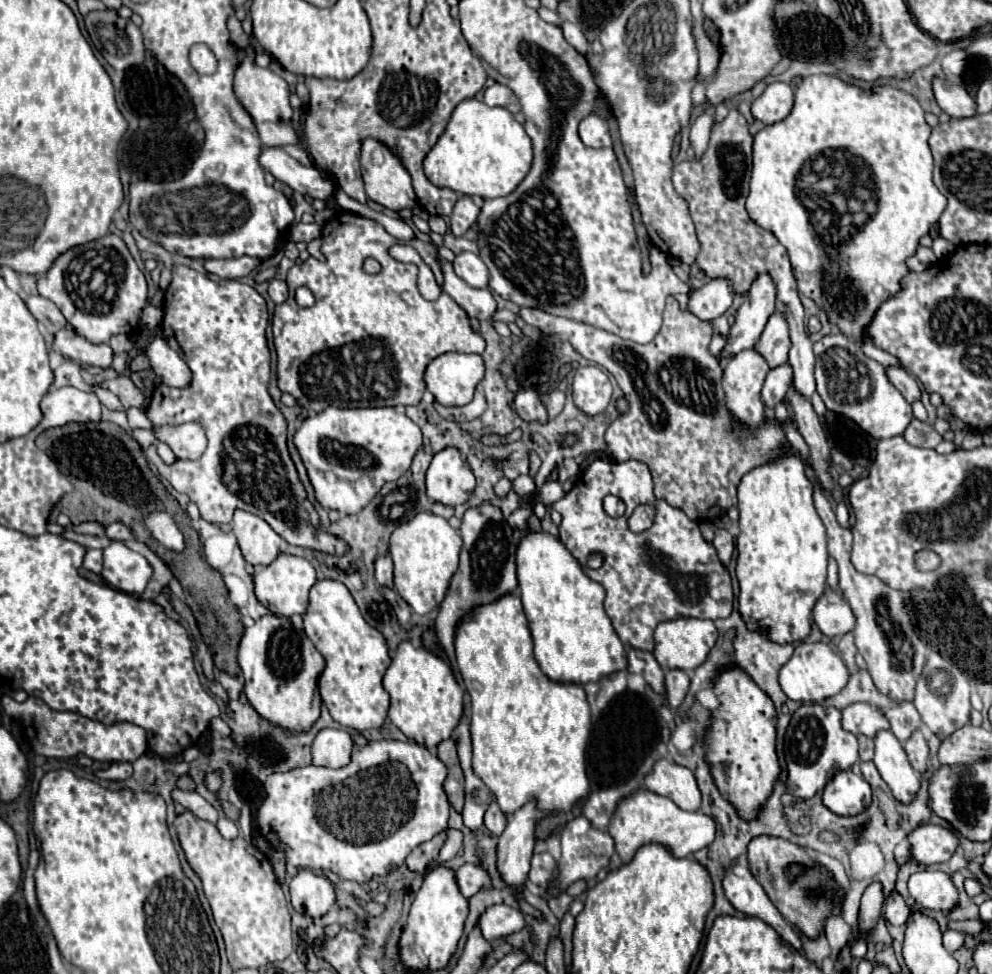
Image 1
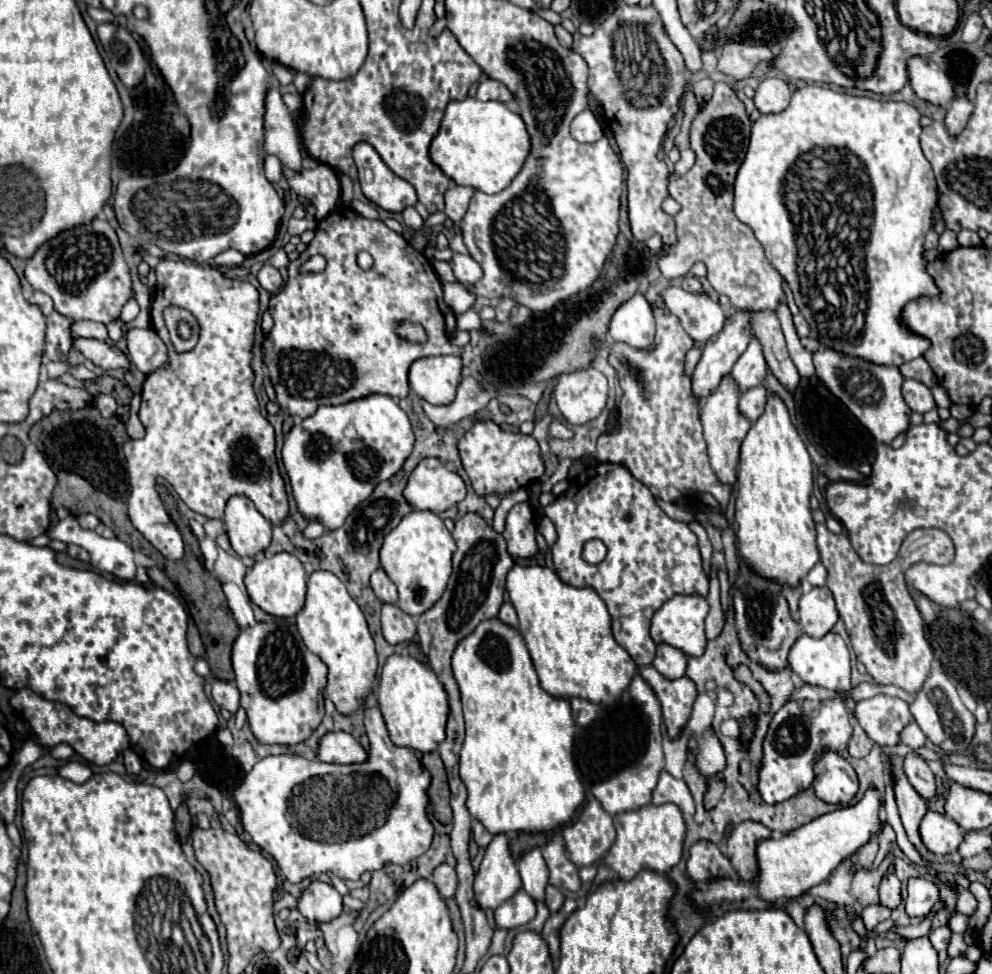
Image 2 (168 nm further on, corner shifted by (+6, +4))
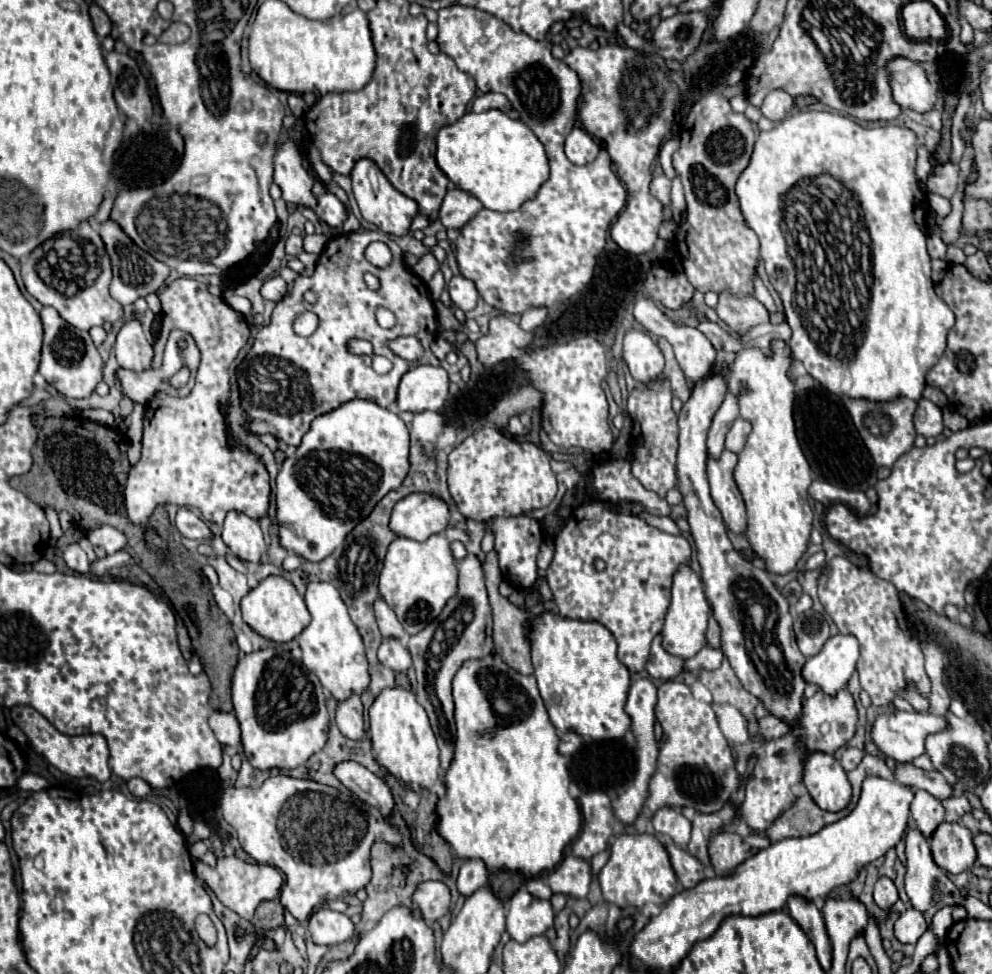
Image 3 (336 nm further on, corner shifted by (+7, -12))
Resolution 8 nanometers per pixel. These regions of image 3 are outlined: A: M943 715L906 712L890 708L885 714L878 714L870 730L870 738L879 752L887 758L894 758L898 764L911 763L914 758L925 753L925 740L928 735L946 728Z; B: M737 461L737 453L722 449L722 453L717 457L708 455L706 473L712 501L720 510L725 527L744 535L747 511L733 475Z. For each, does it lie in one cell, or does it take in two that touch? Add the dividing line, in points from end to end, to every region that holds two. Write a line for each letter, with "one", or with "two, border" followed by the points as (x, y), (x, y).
A: one
B: one

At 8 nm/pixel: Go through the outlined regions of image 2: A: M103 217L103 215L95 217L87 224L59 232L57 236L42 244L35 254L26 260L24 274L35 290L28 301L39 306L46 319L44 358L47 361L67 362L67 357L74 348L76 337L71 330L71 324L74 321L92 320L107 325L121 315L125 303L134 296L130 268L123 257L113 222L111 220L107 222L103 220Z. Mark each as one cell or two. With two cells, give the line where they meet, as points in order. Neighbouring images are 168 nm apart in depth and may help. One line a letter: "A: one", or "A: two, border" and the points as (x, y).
A: two, border (35, 291), (44, 291), (51, 298), (53, 306), (57, 311), (74, 320)

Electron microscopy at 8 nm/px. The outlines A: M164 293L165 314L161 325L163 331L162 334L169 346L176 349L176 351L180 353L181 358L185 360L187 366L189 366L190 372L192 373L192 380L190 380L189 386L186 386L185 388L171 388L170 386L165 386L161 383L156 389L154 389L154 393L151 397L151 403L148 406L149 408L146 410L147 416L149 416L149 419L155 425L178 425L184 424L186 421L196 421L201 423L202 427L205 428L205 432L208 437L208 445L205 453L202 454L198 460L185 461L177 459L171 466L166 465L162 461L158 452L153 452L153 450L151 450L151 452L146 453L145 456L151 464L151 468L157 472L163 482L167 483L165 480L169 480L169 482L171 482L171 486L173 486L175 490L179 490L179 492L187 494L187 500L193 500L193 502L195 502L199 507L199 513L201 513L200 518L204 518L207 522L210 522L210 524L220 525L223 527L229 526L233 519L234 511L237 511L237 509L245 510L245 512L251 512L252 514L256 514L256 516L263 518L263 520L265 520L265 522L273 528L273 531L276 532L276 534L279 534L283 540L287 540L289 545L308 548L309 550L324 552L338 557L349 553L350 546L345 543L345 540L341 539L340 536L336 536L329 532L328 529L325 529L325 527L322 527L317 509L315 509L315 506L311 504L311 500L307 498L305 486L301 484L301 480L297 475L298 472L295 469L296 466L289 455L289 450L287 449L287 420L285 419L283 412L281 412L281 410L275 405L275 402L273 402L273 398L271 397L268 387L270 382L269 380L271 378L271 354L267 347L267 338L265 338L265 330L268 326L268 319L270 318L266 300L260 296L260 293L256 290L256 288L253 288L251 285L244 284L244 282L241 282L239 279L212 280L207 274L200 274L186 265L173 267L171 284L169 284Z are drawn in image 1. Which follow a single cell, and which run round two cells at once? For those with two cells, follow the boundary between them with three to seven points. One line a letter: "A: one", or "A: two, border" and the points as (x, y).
A: one

